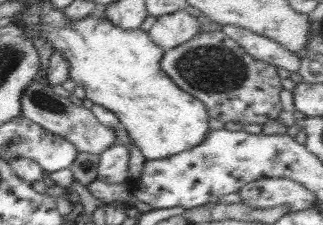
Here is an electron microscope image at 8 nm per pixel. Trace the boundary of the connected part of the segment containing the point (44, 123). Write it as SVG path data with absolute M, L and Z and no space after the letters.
M42 78L28 84L28 88L22 92L20 103L22 103L20 116L38 123L52 134L60 135L69 140L78 152L90 152L90 154L100 156L102 152L106 152L108 148L112 148L118 142L114 131L116 128L102 125L96 115L84 105L78 106L72 103L68 97L54 93L52 86L44 82Z

